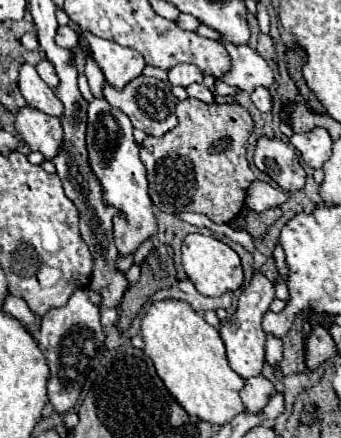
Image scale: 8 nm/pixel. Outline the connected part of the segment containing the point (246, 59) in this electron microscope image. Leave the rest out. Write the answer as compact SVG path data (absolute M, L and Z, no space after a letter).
M199 25L195 33L201 35L201 37L219 39L219 43L223 43L225 49L229 51L233 69L227 73L227 77L223 77L223 81L227 85L235 85L235 87L251 93L257 87L267 87L269 89L275 83L273 71L269 69L269 65L265 63L265 59L255 49L251 49L249 45L227 45L219 37L219 33L207 29L205 25Z

